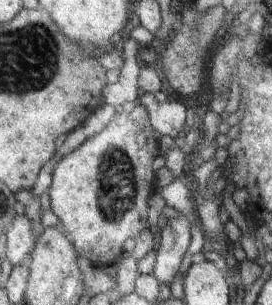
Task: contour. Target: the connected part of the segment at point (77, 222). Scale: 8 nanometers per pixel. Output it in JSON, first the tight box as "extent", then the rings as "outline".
{"extent":[48,104,158,270],"outline":[[[132,104],[120,108],[101,133],[68,153],[70,155],[62,157],[53,169],[52,185],[48,189],[52,212],[58,217],[60,229],[77,247],[78,255],[106,270],[115,269],[120,261],[122,243],[126,239],[133,242],[134,237],[146,227],[147,204],[154,183],[152,161],[158,155],[158,143],[154,139],[154,129],[150,125],[146,107]]]}

